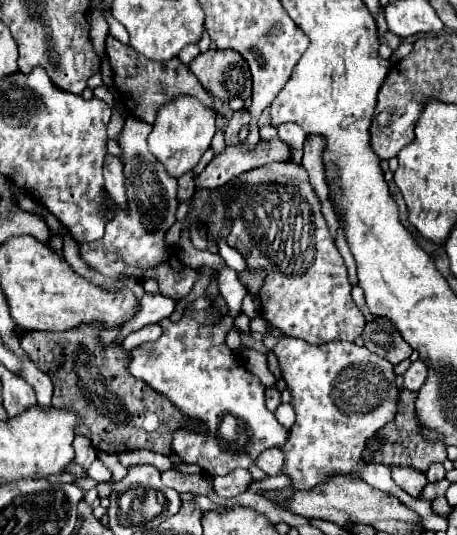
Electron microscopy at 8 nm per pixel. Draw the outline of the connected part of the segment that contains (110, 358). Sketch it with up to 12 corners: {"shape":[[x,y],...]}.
{"shape":[[102,328],[20,344],[96,450],[168,456],[190,422],[128,372]]}

